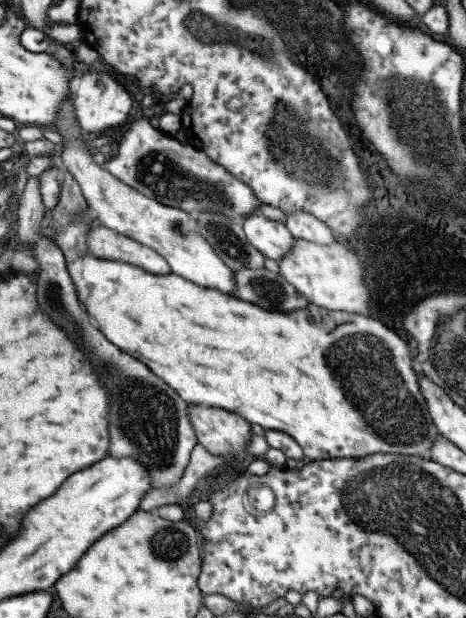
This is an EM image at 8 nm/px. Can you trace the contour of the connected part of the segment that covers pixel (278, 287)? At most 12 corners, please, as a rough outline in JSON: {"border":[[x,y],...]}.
{"border":[[265,268],[234,272],[236,298],[292,312],[308,299]]}

